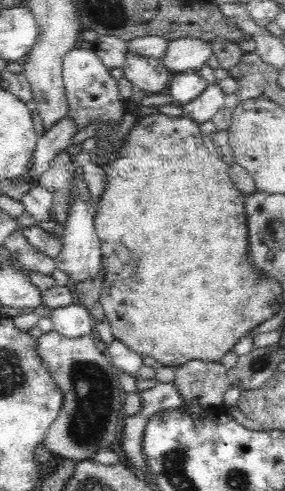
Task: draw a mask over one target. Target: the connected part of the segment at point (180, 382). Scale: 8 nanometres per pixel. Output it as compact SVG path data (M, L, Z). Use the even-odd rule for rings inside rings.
M194 360L174 369L173 385L185 405L221 408L223 394L230 388L228 369L221 362Z

